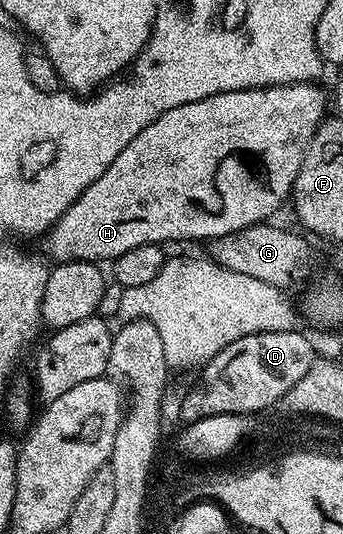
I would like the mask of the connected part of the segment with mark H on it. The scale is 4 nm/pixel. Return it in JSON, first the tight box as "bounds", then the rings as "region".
{"bounds":[47,82,326,264],"region":[[[315,82],[286,83],[282,87],[265,87],[263,89],[251,87],[248,91],[227,91],[211,95],[202,101],[178,105],[178,109],[170,109],[166,113],[162,113],[162,117],[158,117],[158,121],[146,125],[146,129],[142,129],[142,133],[138,133],[138,137],[134,137],[134,141],[130,141],[130,145],[126,145],[126,149],[122,149],[122,153],[118,153],[118,157],[114,157],[114,165],[110,165],[110,169],[106,169],[106,173],[102,173],[102,177],[98,177],[98,181],[94,181],[94,185],[86,188],[82,197],[78,197],[78,201],[74,201],[74,205],[70,205],[70,209],[66,209],[66,213],[62,213],[59,221],[47,232],[48,251],[53,255],[53,260],[56,263],[99,264],[100,259],[105,259],[105,261],[117,259],[122,257],[122,253],[134,249],[137,245],[146,245],[147,243],[169,245],[168,243],[176,243],[179,239],[211,241],[218,237],[226,237],[226,233],[234,233],[238,229],[246,229],[255,223],[271,220],[272,214],[283,203],[285,206],[286,200],[291,196],[292,186],[298,177],[298,169],[302,165],[302,157],[306,153],[318,125],[323,123],[326,118],[324,95],[316,86]]]}

